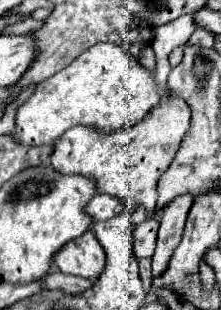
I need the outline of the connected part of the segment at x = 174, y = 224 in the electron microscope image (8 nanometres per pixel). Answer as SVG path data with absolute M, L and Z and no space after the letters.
M180 195L178 199L172 199L162 209L158 243L156 243L156 251L152 255L152 277L154 279L166 271L168 261L180 243L180 237L184 231L184 221L186 221L186 215L190 211L190 205L192 205L192 197Z

